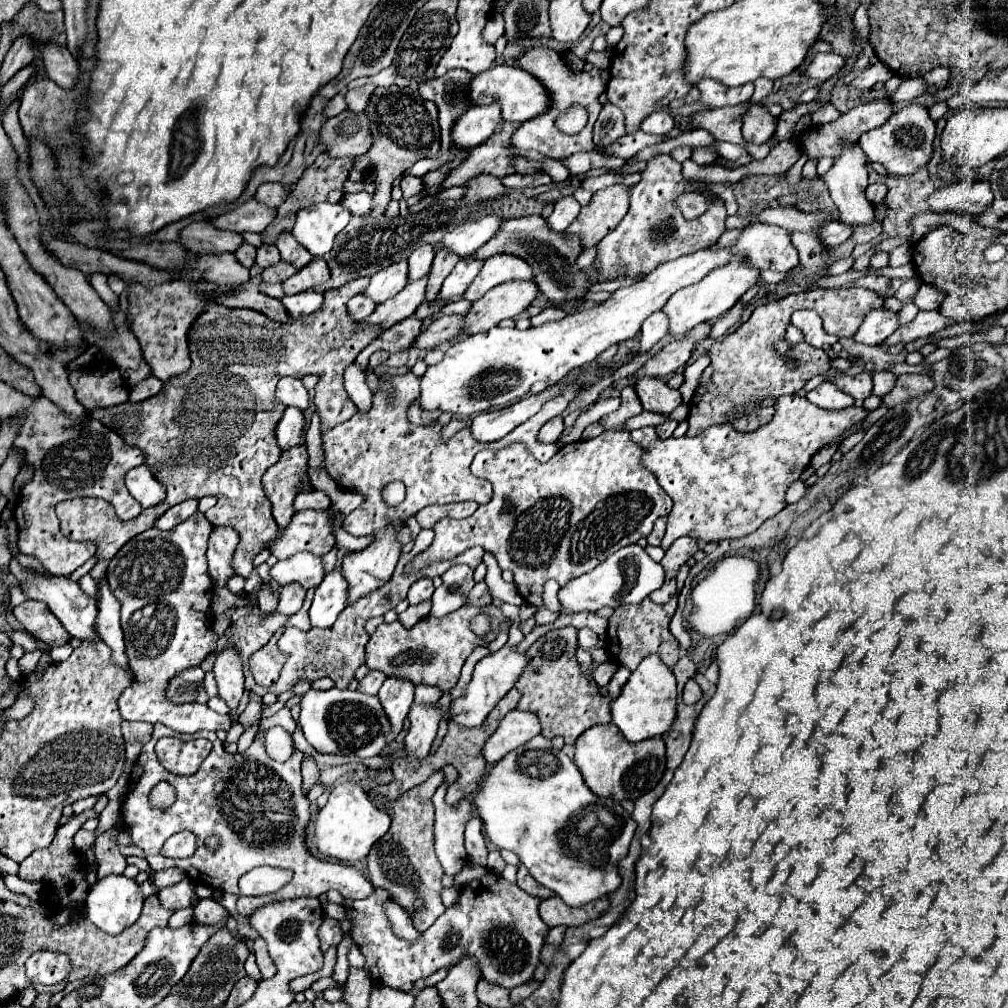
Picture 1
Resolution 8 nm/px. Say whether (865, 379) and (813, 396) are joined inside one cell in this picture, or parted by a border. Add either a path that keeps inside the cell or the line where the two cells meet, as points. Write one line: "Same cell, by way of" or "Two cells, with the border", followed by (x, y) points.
Two cells, with the border (833, 380), (833, 382), (836, 384), (836, 387), (838, 387), (840, 391), (843, 391), (845, 394), (850, 395), (850, 397), (853, 397), (855, 400)

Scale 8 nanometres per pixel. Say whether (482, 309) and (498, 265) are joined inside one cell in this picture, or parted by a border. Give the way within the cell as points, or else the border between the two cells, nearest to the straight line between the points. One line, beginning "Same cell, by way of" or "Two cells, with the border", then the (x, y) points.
Two cells, with the border (472, 302), (477, 301), (489, 290), (500, 286), (502, 283), (534, 279)

